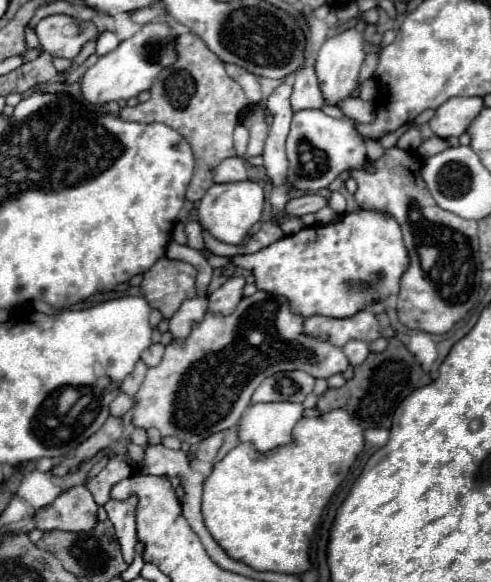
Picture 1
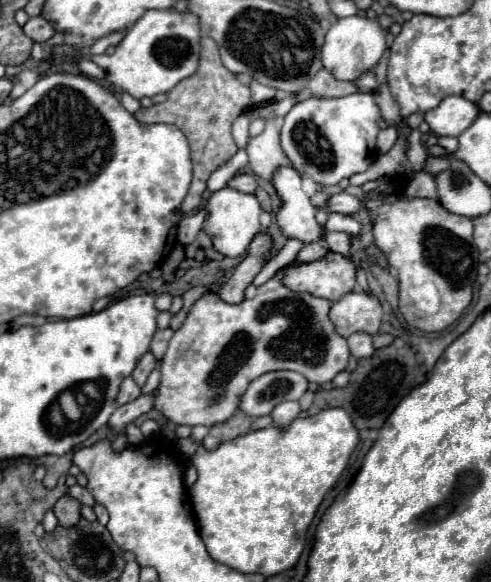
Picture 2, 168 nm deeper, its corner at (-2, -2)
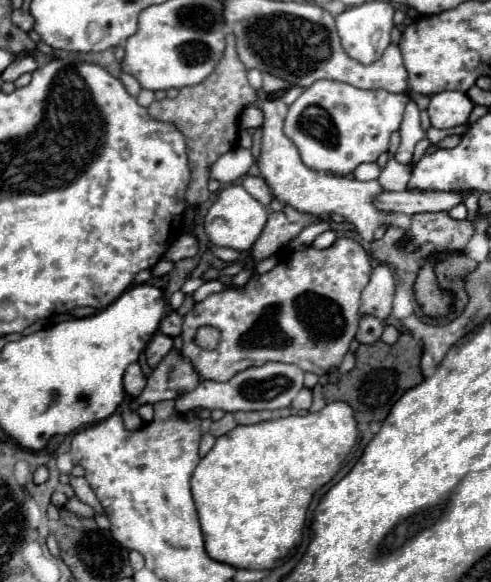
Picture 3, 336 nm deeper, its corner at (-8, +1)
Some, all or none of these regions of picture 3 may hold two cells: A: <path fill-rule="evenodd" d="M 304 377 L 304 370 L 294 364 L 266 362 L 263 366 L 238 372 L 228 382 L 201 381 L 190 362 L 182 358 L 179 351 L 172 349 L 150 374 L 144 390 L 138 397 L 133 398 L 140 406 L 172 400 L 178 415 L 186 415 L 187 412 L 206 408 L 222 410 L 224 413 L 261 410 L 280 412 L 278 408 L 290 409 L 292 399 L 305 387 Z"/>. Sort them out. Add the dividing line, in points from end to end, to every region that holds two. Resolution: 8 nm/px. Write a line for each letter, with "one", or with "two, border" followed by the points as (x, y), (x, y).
A: two, border (200, 380), (190, 391), (182, 392), (173, 401)

